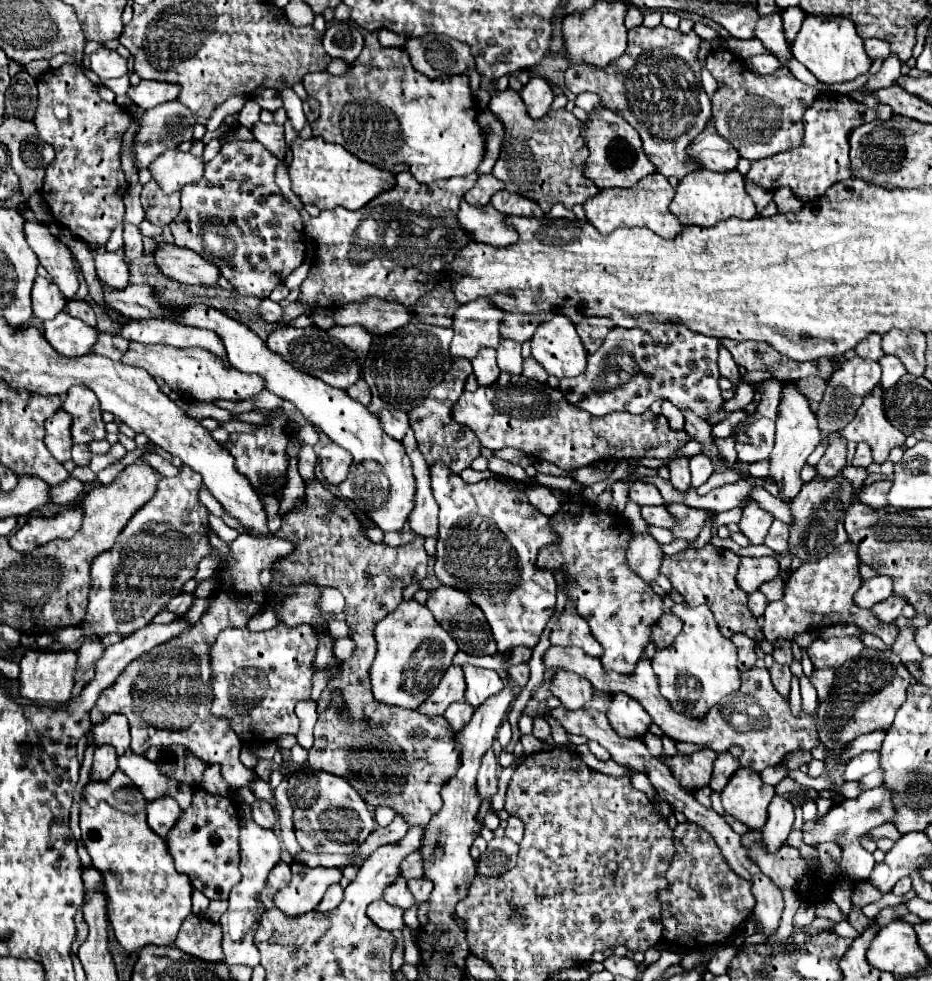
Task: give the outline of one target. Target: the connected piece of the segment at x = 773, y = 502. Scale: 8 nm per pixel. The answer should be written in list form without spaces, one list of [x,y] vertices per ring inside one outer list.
[[[755,488],[755,490],[751,492],[751,498],[753,498],[753,500],[757,500],[757,502],[759,502],[759,506],[761,506],[763,510],[771,512],[777,520],[785,522],[785,524],[791,528],[793,516],[791,516],[791,508],[789,508],[789,504],[787,504],[785,500],[781,502],[779,498],[771,496],[765,488]]]

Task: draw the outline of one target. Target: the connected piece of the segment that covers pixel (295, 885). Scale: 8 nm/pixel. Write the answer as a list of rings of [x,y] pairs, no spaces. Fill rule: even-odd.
[[[291,864],[291,884],[275,894],[275,906],[287,916],[301,916],[309,910],[315,910],[319,898],[331,884],[337,884],[343,878],[341,868],[309,868],[305,864]]]

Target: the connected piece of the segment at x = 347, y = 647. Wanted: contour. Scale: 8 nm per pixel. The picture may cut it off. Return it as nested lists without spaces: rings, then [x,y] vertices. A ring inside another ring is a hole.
[[[339,638],[335,642],[335,656],[343,662],[349,660],[349,656],[355,652],[355,642],[351,638]]]

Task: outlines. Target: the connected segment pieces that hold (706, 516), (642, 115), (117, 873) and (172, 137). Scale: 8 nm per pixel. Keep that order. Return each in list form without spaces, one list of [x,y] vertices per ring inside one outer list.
[[[667,504],[669,512],[679,520],[679,528],[671,528],[675,538],[683,538],[683,540],[695,540],[699,536],[699,530],[705,524],[715,526],[715,512],[709,510],[701,510],[701,508],[691,508],[685,504]]]
[[[641,24],[641,26],[629,30],[629,44],[621,58],[613,60],[605,68],[593,68],[591,64],[571,64],[565,72],[565,84],[567,84],[569,92],[573,92],[573,94],[581,94],[581,92],[599,94],[603,98],[605,108],[623,116],[635,130],[639,130],[647,158],[655,164],[659,174],[663,174],[667,178],[669,176],[683,178],[685,174],[699,168],[695,162],[691,162],[687,158],[685,148],[705,128],[707,120],[711,118],[711,100],[703,92],[701,66],[697,62],[699,42],[701,42],[701,38],[693,30],[683,34],[681,30],[671,30],[665,26],[647,28]]]
[[[83,800],[81,832],[95,868],[103,872],[105,892],[109,898],[109,920],[115,930],[115,938],[125,952],[137,952],[145,944],[173,944],[181,922],[191,912],[193,888],[189,878],[175,870],[165,840],[147,828],[145,812],[127,816],[109,804],[91,808]]]
[[[179,100],[159,104],[145,112],[135,140],[135,166],[147,168],[161,152],[193,140],[195,118]]]

